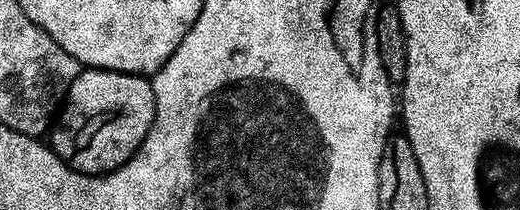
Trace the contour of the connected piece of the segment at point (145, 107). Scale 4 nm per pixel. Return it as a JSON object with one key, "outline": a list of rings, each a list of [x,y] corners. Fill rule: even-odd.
{"outline":[[[84,68],[70,84],[62,103],[62,114],[63,110],[64,119],[56,134],[56,143],[51,143],[50,149],[69,170],[103,176],[124,165],[139,150],[156,114],[156,97],[147,77]]]}

